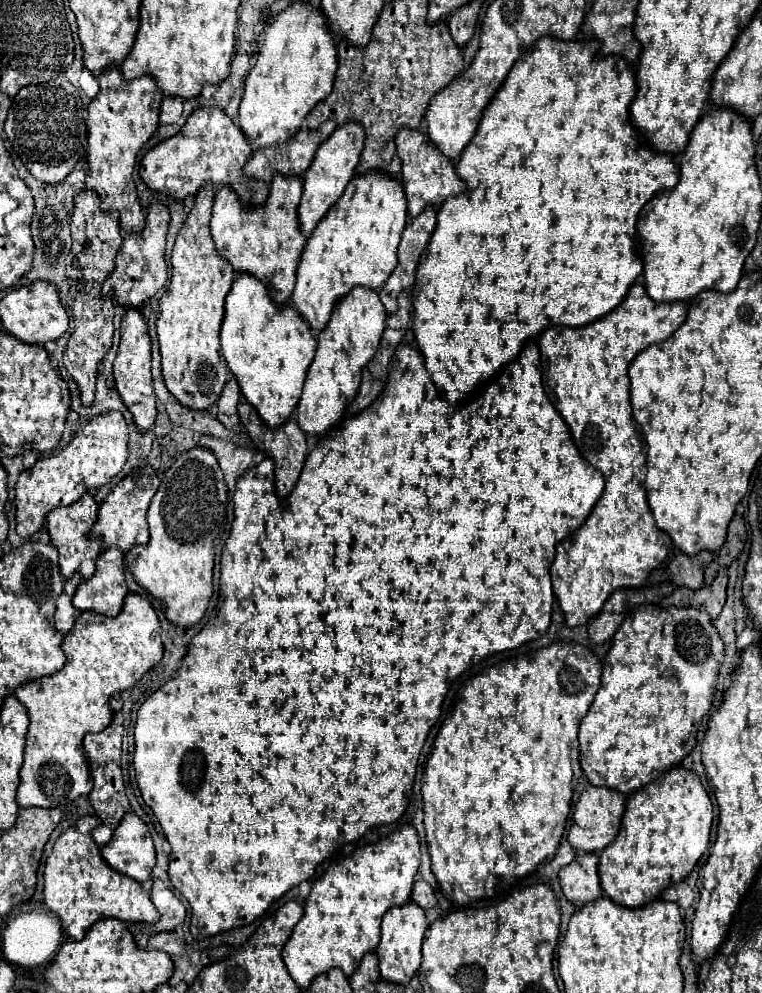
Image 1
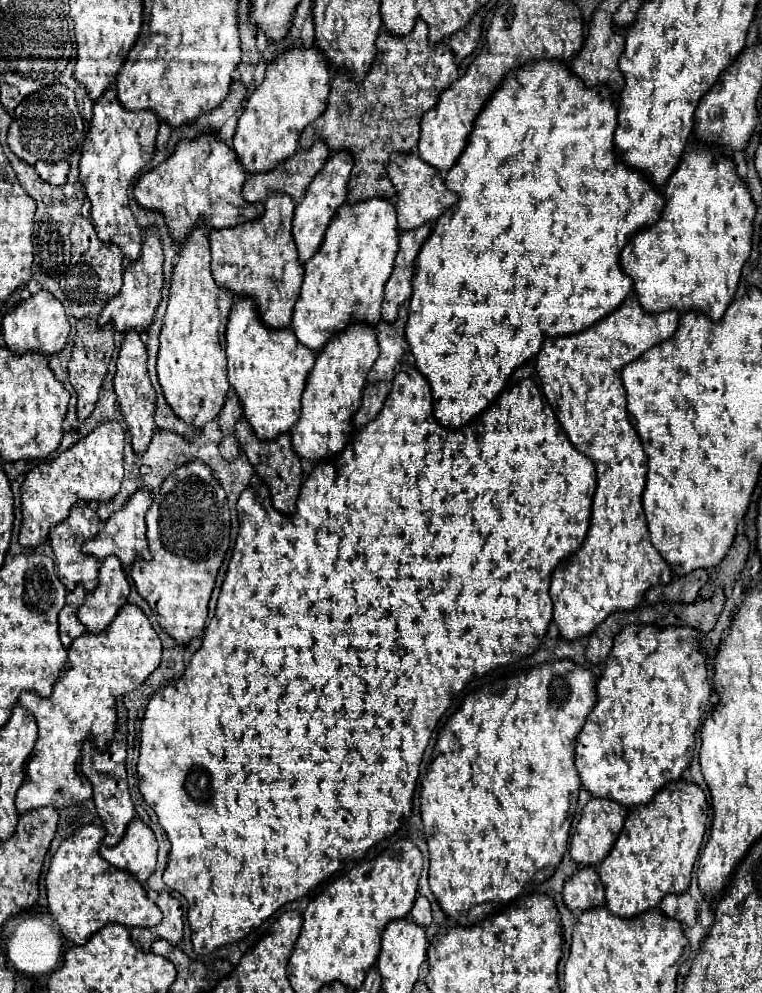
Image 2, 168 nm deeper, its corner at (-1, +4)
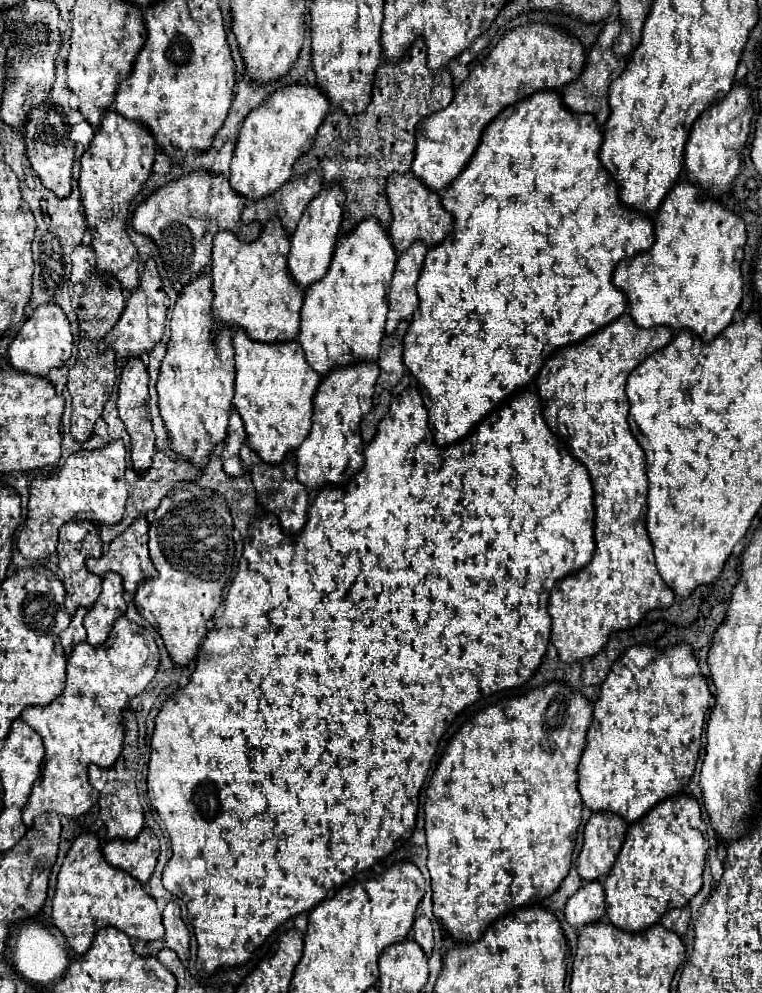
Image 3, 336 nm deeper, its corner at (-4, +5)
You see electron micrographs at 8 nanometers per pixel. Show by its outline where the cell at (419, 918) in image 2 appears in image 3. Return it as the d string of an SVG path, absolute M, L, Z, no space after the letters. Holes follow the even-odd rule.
M420 914L412 926L412 932L414 932L414 940L422 946L422 950L426 954L432 952L432 946L434 946L434 940L432 940L432 922L426 914Z

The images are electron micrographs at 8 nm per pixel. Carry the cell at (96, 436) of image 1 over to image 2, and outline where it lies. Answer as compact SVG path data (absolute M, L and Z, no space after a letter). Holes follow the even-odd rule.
M101 421L85 439L77 441L71 449L63 451L55 459L37 463L25 477L21 487L21 511L23 523L19 531L21 547L39 547L47 541L49 529L65 521L69 509L77 501L111 501L121 487L123 479L123 445L125 433L119 421Z

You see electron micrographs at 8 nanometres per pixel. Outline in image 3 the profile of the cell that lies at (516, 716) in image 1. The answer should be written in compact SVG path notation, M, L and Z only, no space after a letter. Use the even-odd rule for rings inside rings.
M562 680L548 682L542 688L532 688L522 696L510 696L502 698L492 706L486 706L472 718L468 718L460 730L454 734L454 738L448 742L448 746L442 752L442 758L430 778L428 790L426 790L426 846L428 846L428 870L432 876L432 892L434 892L434 916L440 920L440 924L462 942L476 942L488 924L502 918L502 914L508 914L508 910L526 906L526 904L538 904L546 896L550 896L560 882L566 878L572 862L574 852L574 836L580 826L582 818L582 798L578 794L578 774L576 766L580 760L580 752L584 748L586 730L592 722L592 704L590 700L580 692L568 686Z

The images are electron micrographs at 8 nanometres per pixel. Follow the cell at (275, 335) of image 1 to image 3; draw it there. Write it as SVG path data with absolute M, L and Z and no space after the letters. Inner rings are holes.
M234 330L236 352L236 394L234 406L244 420L248 444L264 462L278 464L284 454L296 450L312 424L312 398L320 382L320 374L306 362L304 350L296 340L264 344L252 340L246 330Z

